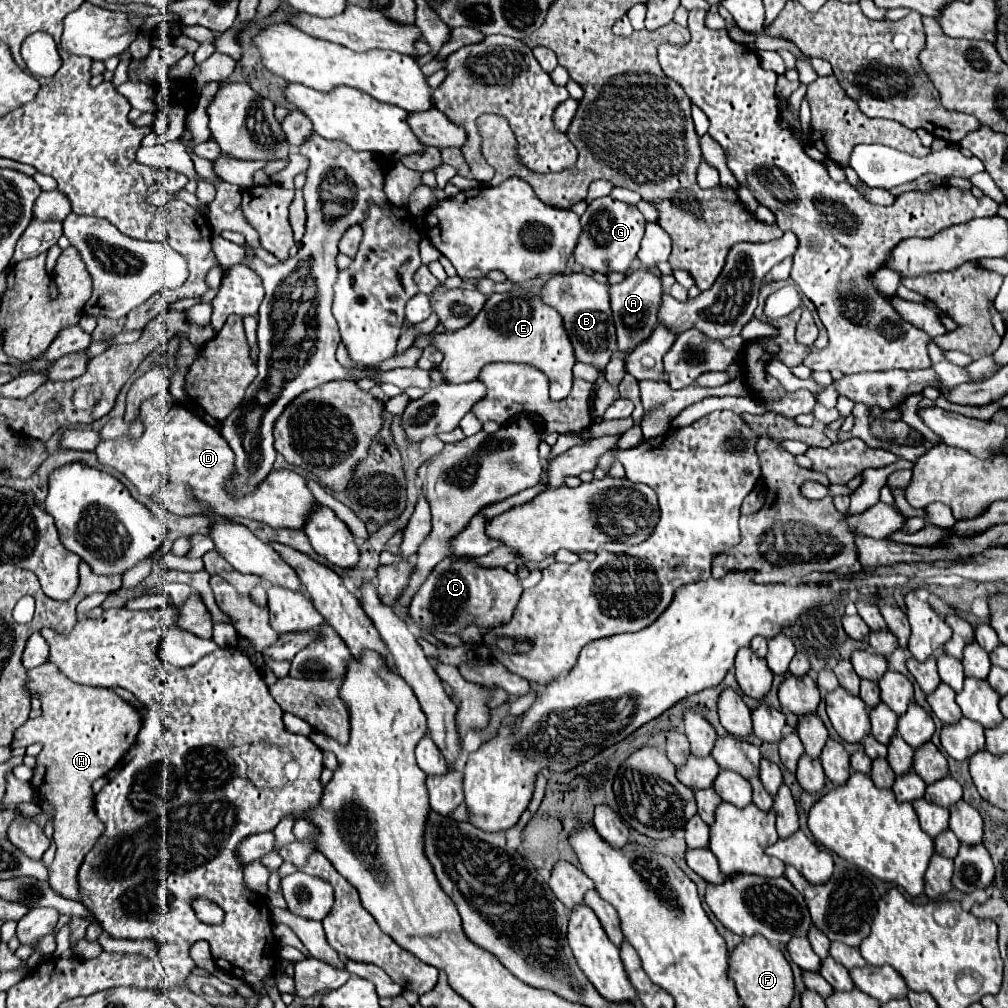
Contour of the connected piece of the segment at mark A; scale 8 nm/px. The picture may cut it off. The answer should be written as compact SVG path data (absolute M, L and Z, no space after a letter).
M635 270L621 284L609 286L611 310L617 328L617 344L621 352L631 352L639 342L643 342L653 332L657 324L657 308L661 302L661 294L663 294L661 278L651 274L649 270Z

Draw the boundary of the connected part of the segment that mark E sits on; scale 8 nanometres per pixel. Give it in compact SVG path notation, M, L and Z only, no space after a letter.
M537 288L493 294L487 298L483 310L477 314L477 318L473 318L469 326L453 332L419 332L419 336L427 336L431 340L431 346L435 346L445 356L439 364L439 370L451 384L475 380L477 372L489 362L519 362L547 374L551 382L549 396L553 400L561 400L571 392L571 368L575 364L573 348L563 330L561 316L551 306L541 302Z

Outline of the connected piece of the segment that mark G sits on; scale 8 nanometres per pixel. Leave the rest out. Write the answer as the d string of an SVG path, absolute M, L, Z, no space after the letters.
M611 196L597 198L589 204L585 214L581 216L581 226L583 230L573 252L577 264L601 274L629 270L631 262L637 258L637 250L645 230L645 218L635 206L623 204Z

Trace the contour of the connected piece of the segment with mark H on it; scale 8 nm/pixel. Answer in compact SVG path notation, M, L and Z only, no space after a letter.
M43 664L29 670L27 686L29 690L41 694L43 712L35 720L27 720L17 728L13 744L43 744L43 750L37 754L31 786L37 790L39 800L53 808L51 822L57 852L51 864L49 884L57 894L79 900L79 864L103 832L103 822L97 818L93 808L91 784L99 776L105 776L133 746L141 728L141 716L131 704L111 690L69 682L69 678L65 678L53 664Z

